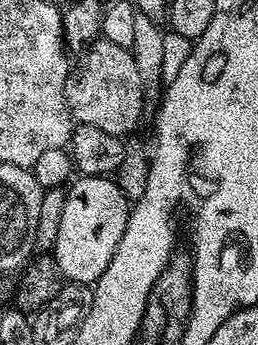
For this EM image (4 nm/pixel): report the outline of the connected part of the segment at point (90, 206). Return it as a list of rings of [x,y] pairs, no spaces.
[[[77,176],[66,189],[66,207],[58,223],[54,258],[62,278],[77,285],[91,286],[106,271],[126,231],[130,200],[111,176]]]

